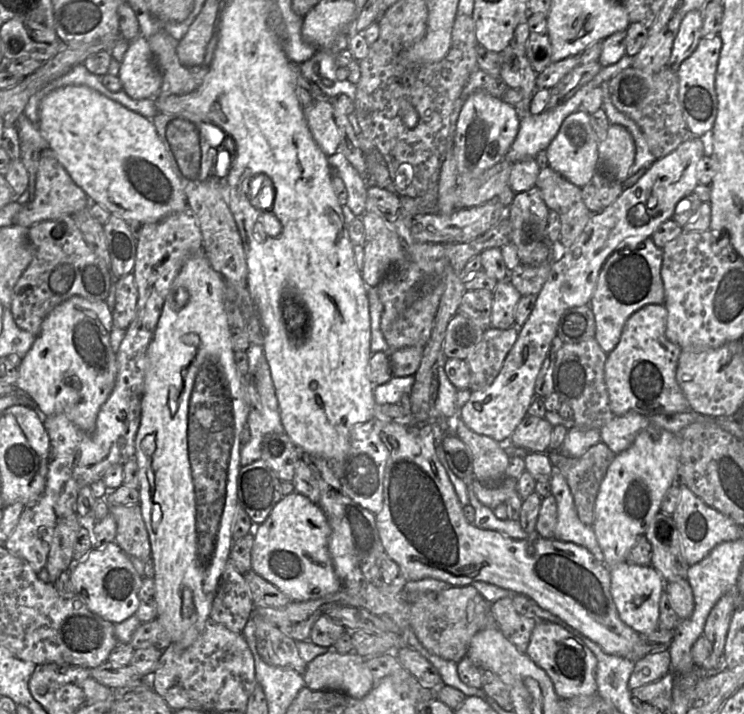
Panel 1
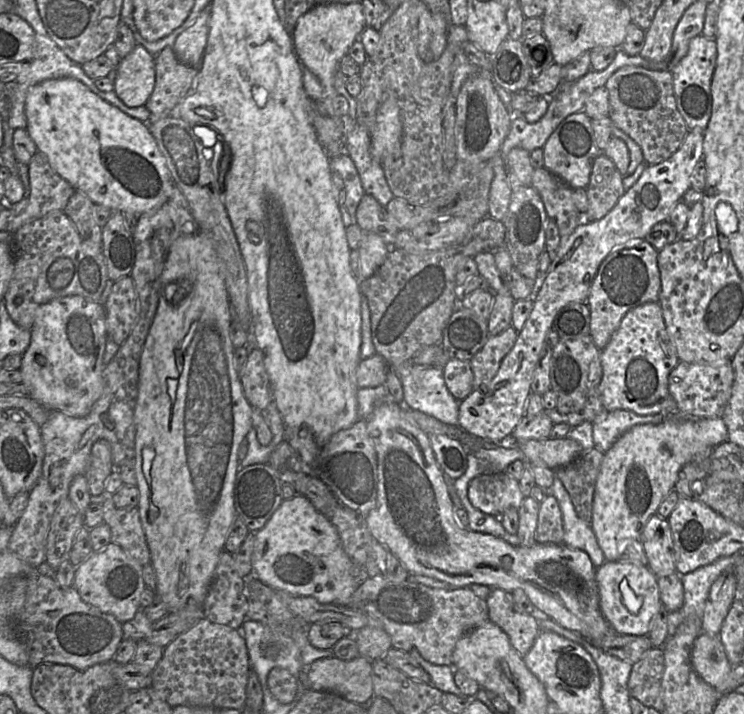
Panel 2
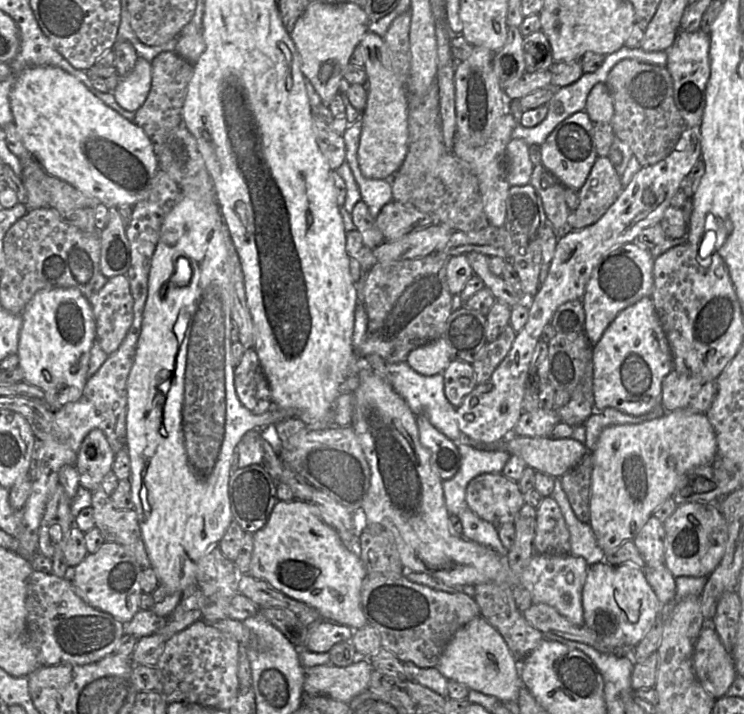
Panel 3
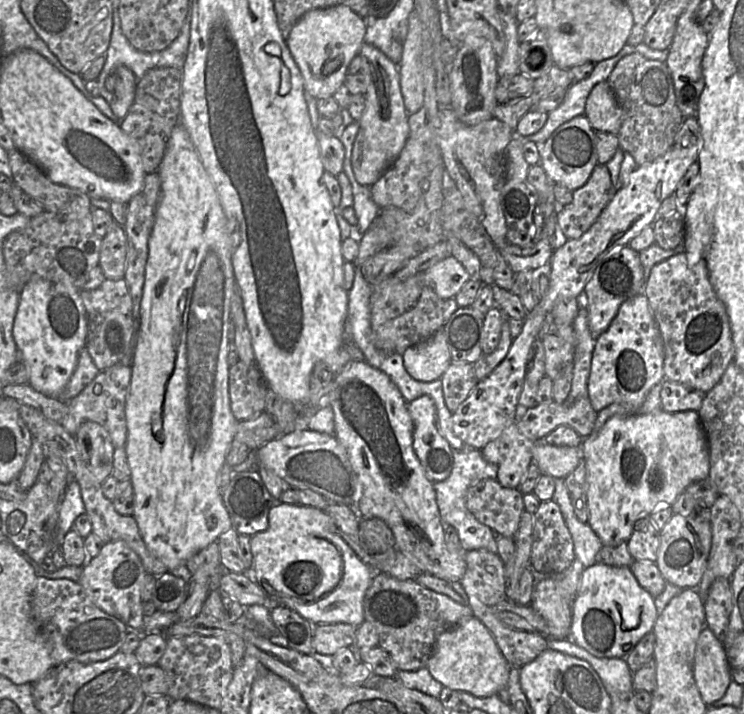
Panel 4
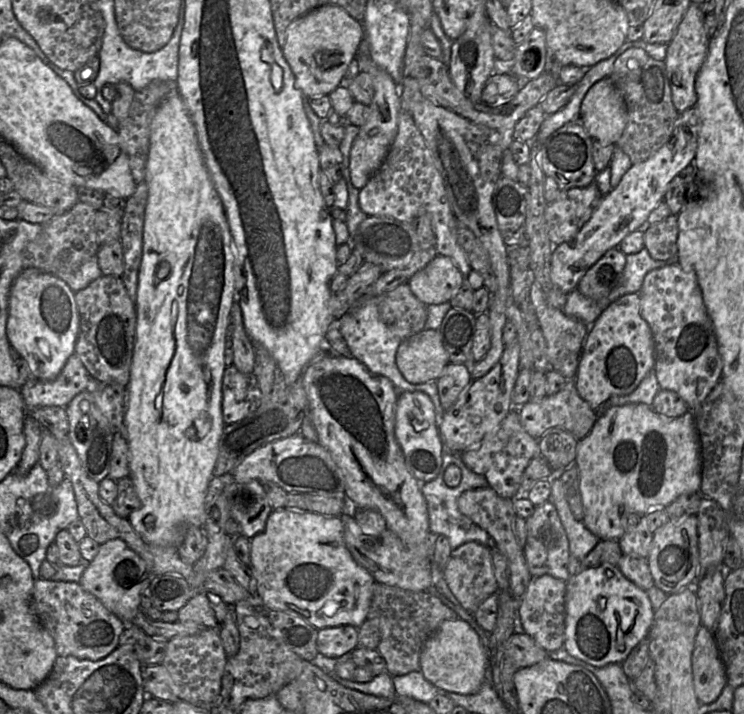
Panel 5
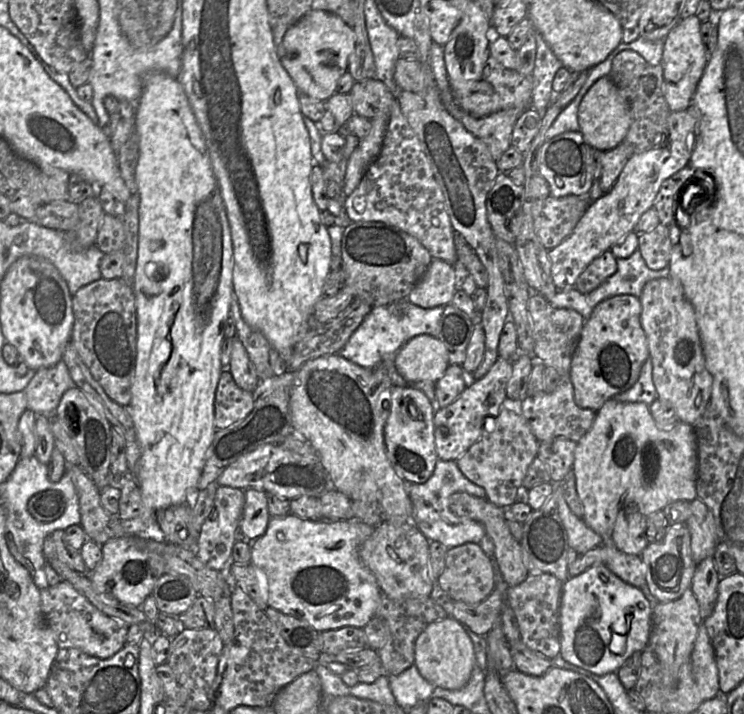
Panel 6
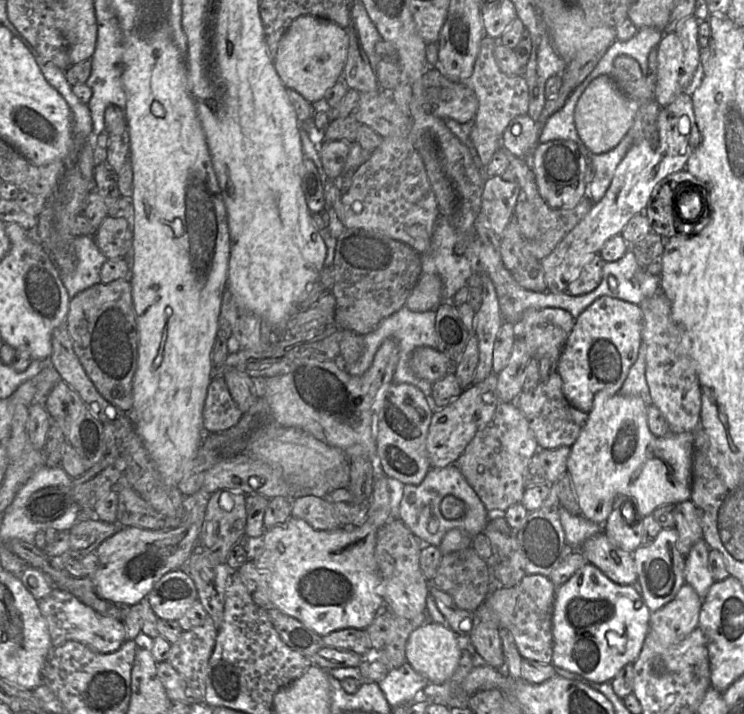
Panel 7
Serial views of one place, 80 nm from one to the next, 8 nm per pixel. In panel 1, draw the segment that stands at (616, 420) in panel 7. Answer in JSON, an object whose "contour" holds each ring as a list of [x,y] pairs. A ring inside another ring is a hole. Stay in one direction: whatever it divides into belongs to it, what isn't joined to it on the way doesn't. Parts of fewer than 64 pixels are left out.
{"contour":[[[663,429],[639,432],[628,449],[616,454],[600,484],[592,523],[607,567],[627,561],[637,540],[645,538],[666,491],[676,483],[679,458],[676,434]]]}

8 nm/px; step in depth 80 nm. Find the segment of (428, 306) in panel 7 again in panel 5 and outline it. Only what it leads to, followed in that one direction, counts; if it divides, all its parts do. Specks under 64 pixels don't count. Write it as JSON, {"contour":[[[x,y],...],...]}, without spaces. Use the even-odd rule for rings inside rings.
{"contour":[[[436,256],[409,280],[413,294],[424,304],[450,302],[465,280],[456,263],[448,256]]]}

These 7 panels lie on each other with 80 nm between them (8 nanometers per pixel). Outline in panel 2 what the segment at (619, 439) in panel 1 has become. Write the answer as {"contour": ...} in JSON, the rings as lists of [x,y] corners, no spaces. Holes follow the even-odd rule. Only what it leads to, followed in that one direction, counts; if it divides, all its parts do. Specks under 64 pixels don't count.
{"contour":[[[629,410],[607,411],[605,416],[592,423],[594,448],[606,452],[626,431],[636,425],[658,424],[670,413],[640,416]]]}

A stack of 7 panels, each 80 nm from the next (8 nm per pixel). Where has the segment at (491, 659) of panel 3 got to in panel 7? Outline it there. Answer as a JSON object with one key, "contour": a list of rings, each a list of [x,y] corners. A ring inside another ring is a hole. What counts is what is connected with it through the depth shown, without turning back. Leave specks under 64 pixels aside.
{"contour":[[[428,621],[410,634],[406,643],[407,662],[430,683],[444,683],[458,667],[463,650],[461,638],[447,624]]]}

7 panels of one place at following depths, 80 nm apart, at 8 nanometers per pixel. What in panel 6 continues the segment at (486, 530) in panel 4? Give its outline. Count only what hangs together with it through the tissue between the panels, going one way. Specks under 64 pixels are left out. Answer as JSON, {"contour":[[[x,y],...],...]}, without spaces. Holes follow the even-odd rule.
{"contour":[[[437,460],[433,474],[424,483],[406,482],[406,492],[412,503],[411,522],[431,542],[438,541],[448,549],[466,544],[477,543],[486,535],[484,527],[466,517],[456,516],[449,508],[449,497],[456,492],[466,492],[478,498],[486,498],[485,490],[467,479],[457,466],[456,461]]]}

